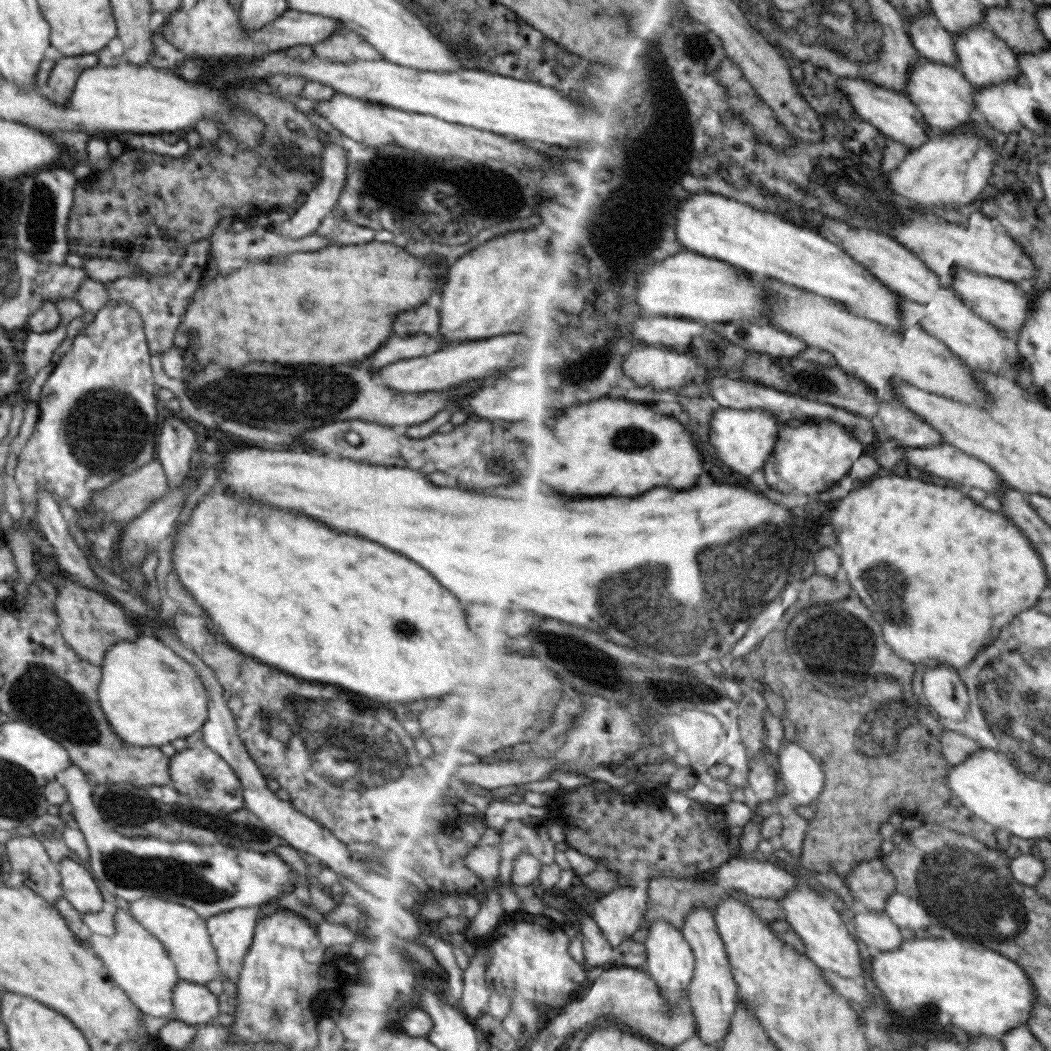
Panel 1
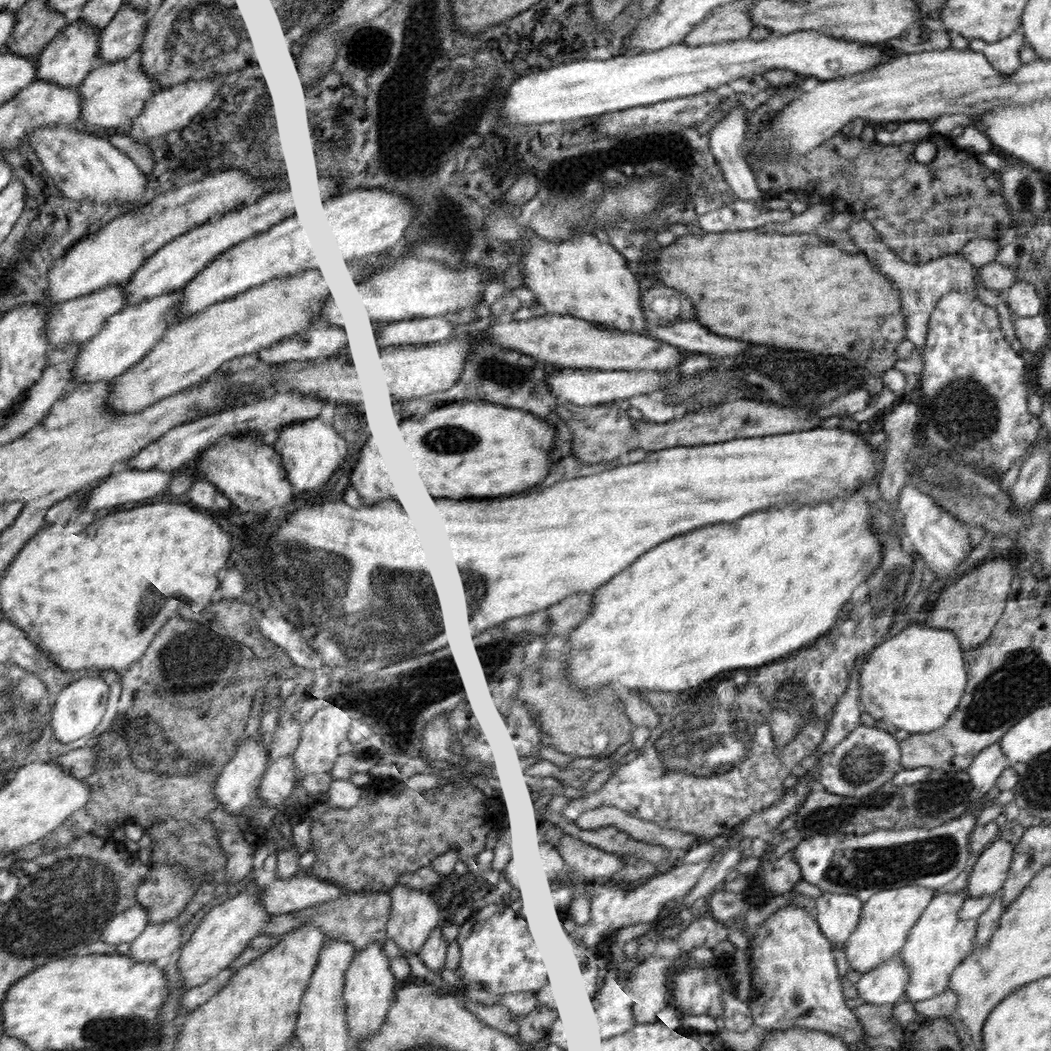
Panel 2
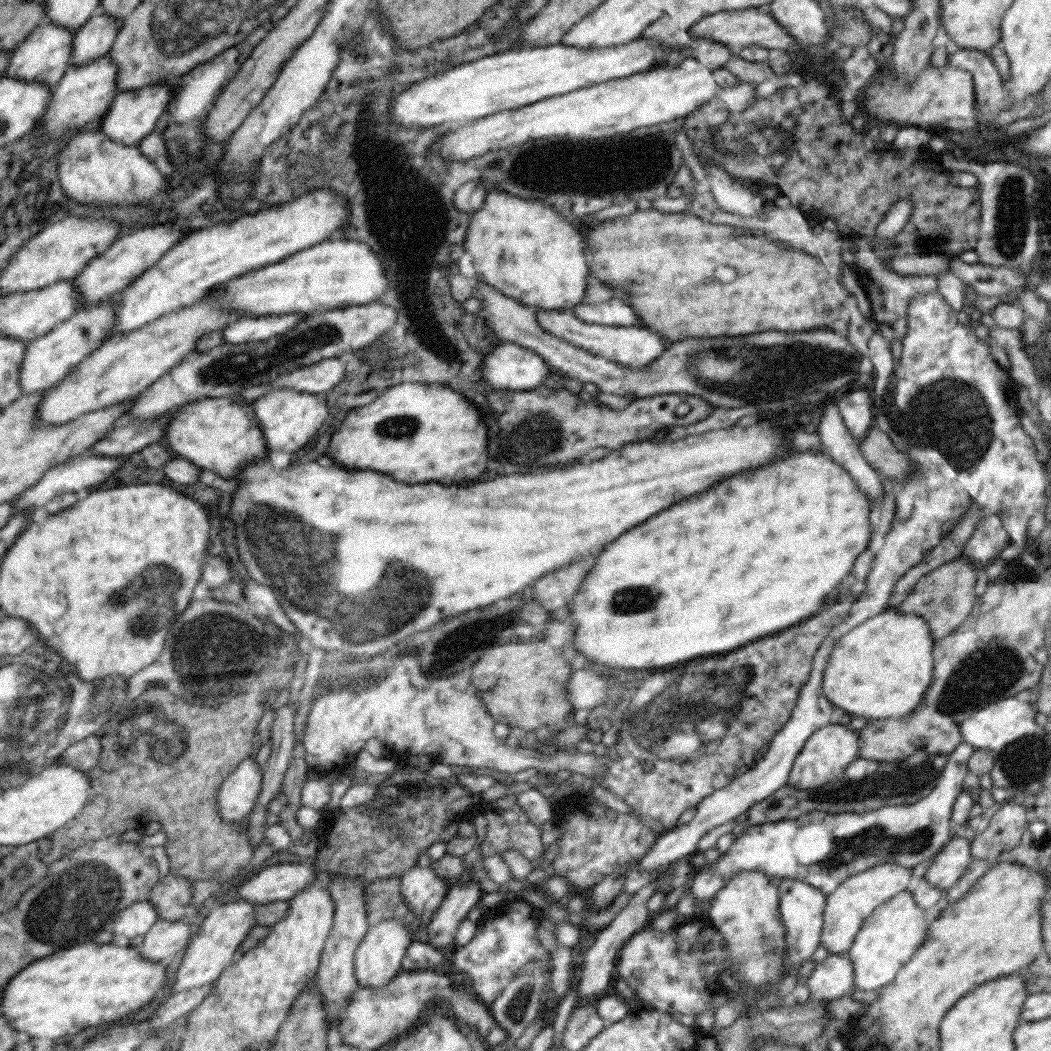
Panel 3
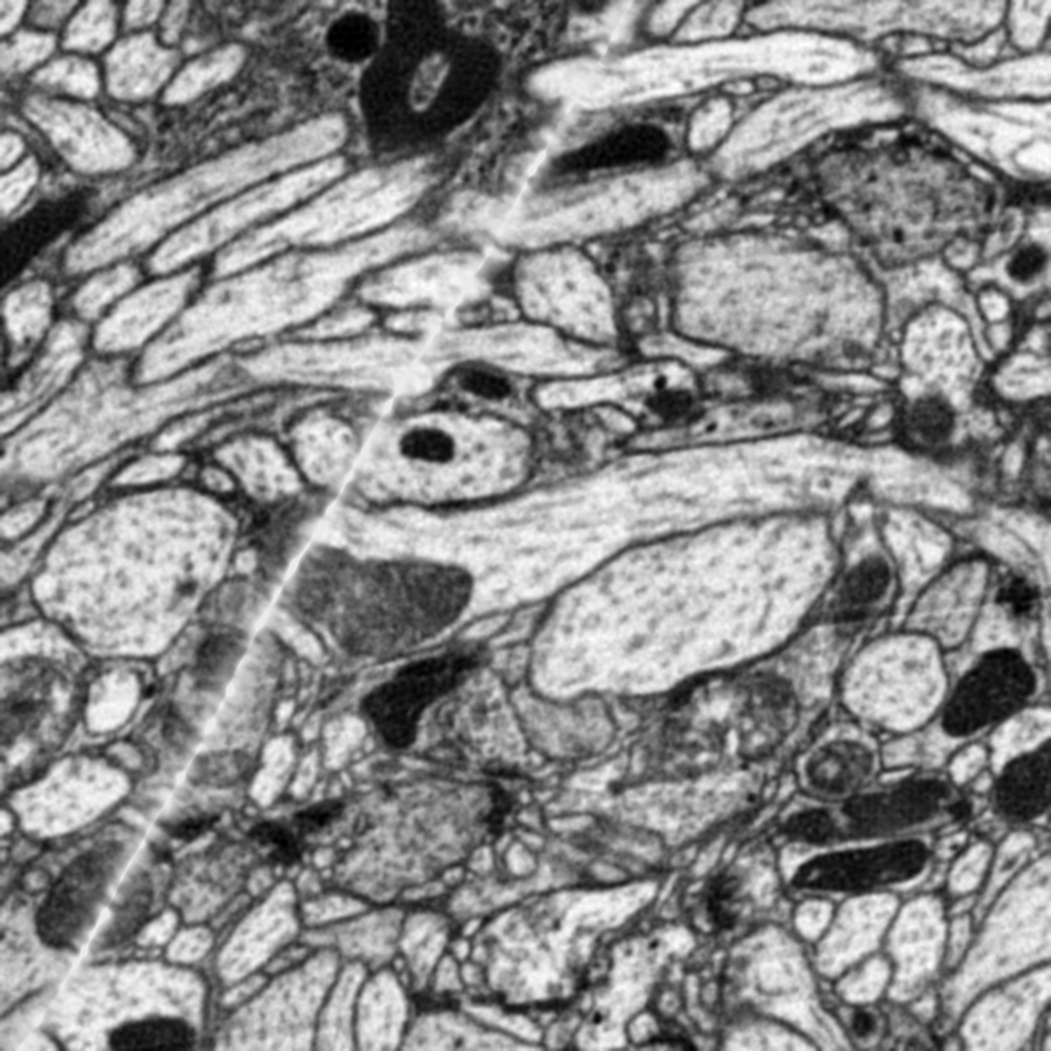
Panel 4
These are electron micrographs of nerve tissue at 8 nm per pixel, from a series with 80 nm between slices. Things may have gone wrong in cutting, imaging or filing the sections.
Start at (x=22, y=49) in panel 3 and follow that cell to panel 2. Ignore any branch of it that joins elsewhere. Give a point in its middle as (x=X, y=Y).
(x=65, y=62)

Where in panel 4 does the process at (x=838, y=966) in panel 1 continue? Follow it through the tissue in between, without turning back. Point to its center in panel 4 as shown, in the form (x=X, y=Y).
(x=267, y=929)

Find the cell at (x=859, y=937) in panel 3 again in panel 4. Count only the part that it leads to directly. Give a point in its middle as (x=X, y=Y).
(x=915, y=945)

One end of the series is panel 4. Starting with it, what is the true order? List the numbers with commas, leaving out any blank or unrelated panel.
4, 2, 1, 3

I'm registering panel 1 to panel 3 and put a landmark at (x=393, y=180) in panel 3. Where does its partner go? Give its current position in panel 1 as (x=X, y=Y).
(x=645, y=193)

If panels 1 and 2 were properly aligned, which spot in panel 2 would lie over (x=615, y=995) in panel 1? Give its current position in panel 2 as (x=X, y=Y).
(x=425, y=1008)

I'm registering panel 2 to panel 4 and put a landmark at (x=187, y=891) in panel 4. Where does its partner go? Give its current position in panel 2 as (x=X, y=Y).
(x=162, y=883)

